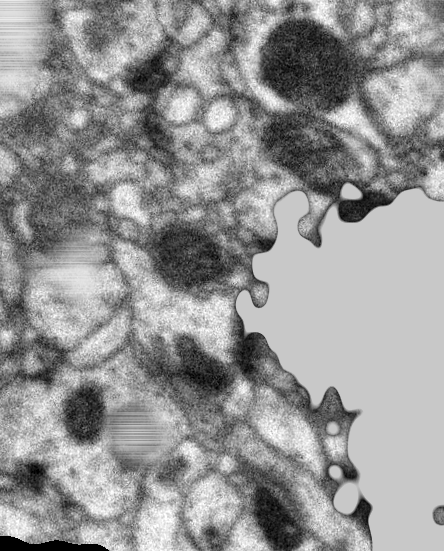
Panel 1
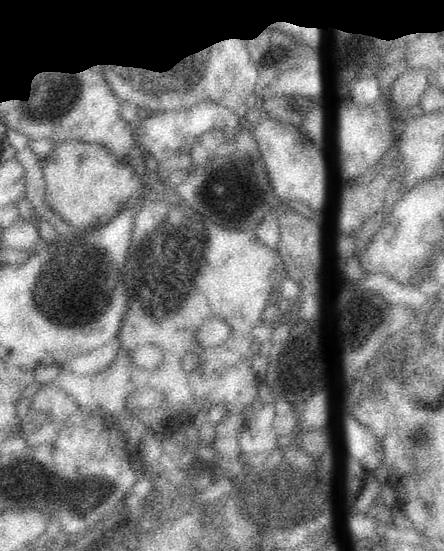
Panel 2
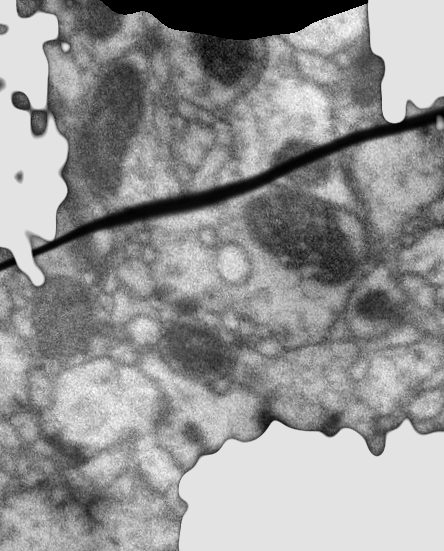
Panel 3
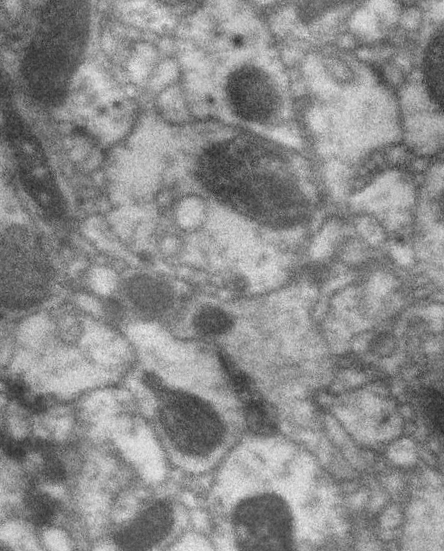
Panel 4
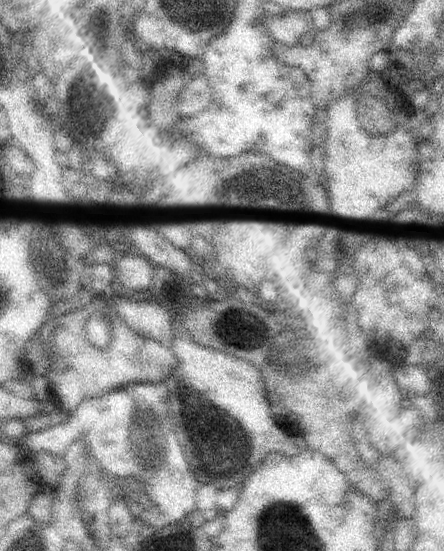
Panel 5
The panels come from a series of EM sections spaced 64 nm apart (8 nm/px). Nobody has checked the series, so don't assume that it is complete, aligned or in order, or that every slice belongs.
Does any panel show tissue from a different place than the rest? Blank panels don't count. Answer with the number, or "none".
none

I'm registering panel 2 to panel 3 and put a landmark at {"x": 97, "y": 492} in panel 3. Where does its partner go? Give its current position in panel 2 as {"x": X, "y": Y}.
{"x": 397, "y": 447}

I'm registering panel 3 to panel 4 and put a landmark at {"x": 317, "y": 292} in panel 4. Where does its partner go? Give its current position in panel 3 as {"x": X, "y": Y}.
{"x": 363, "y": 349}

